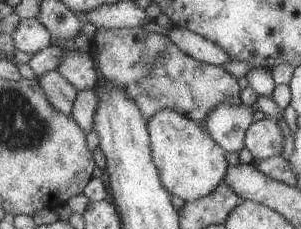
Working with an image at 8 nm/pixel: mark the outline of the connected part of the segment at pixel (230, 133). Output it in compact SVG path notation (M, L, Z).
M245 103L216 104L208 110L202 125L225 152L238 153L243 148L246 129L253 122L253 113Z

